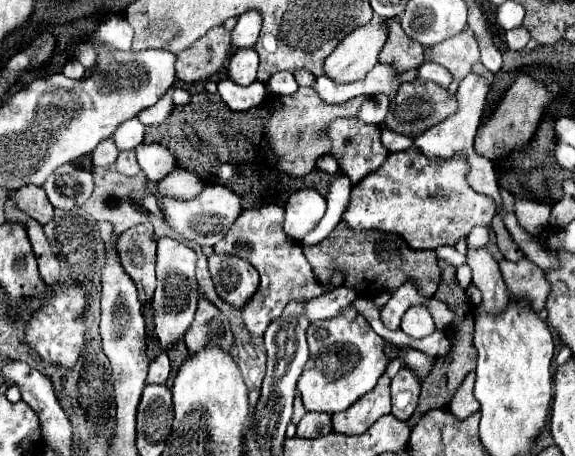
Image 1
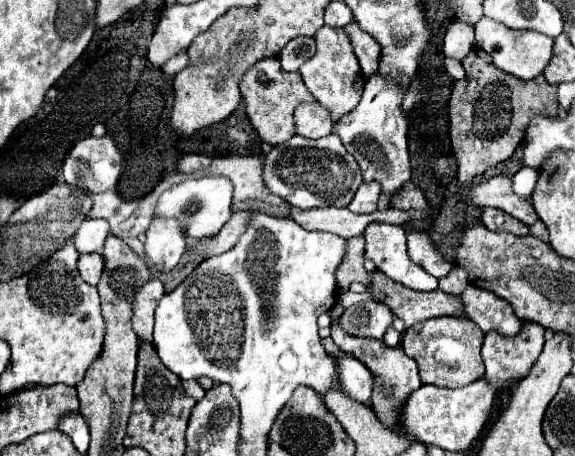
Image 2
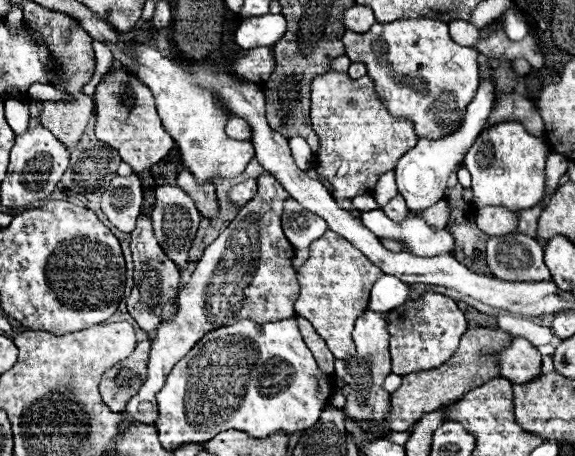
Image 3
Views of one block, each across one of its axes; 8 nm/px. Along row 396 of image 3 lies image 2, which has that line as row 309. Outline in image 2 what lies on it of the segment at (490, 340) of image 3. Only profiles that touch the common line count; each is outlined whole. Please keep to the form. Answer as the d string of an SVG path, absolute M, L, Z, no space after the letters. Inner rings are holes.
M380 270L370 274L370 286L368 292L382 304L386 304L402 322L406 328L414 326L416 322L422 322L426 318L436 318L436 316L460 316L460 318L468 318L460 306L460 300L452 294L446 294L442 290L434 290L434 292L418 292L412 288L406 288L402 284L396 284L394 280L390 280L386 274L382 274Z

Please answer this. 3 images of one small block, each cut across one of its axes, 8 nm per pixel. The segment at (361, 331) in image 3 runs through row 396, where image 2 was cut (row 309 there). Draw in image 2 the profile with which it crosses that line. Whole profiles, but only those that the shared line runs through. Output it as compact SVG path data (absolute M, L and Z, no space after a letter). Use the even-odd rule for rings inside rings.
M368 300L346 308L340 318L340 326L350 336L382 340L386 330L392 326L392 320L394 316L388 306Z

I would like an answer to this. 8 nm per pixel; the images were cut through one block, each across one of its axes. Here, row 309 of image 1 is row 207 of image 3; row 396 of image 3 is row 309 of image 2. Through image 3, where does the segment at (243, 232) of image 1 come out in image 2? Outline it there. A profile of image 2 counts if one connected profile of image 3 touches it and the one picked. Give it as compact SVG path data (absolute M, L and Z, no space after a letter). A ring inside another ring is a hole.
M148 280L142 288L134 292L132 298L132 328L142 342L152 342L154 310L164 294L160 280Z

